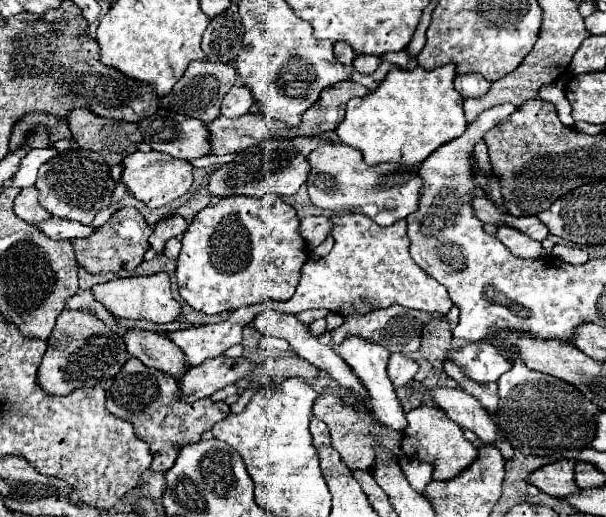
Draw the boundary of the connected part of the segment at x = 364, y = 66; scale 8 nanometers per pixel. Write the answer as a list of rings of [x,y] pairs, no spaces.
[[[356,55],[356,59],[354,59],[354,63],[352,63],[352,67],[358,71],[358,73],[374,73],[376,69],[378,69],[378,65],[380,65],[380,57],[378,55]]]

